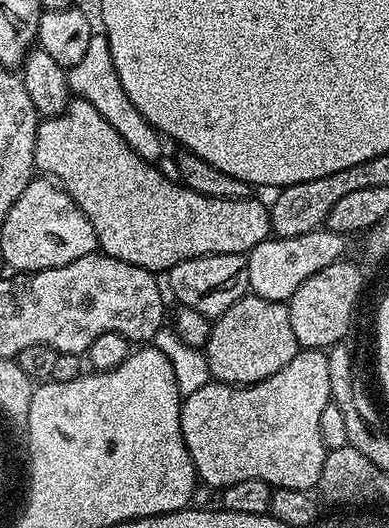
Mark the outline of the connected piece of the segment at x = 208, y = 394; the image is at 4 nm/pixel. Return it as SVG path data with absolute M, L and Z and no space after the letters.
M322 349L299 350L298 355L292 357L292 361L288 361L288 365L284 365L284 369L280 369L275 375L259 383L235 385L233 383L211 381L204 384L200 389L196 389L196 393L185 396L182 401L182 436L186 442L188 453L194 462L197 478L211 489L221 489L232 485L236 481L248 481L248 477L256 477L260 481L269 483L273 488L283 487L284 489L300 489L301 491L310 491L317 488L320 481L320 469L324 469L327 452L324 441L320 437L320 413L323 411L324 405L328 405L331 402L330 357Z

